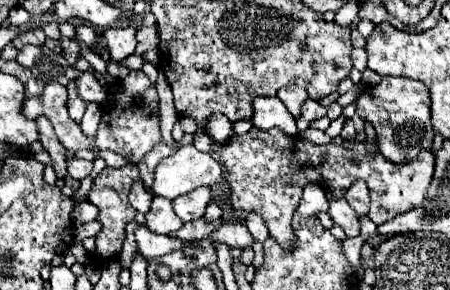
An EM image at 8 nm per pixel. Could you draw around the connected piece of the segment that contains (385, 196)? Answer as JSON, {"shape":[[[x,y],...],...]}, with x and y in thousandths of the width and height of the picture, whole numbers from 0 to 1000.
{"shape":[[[560,441],[551,462],[520,462],[493,517],[498,524],[484,531],[484,559],[502,586],[502,697],[516,724],[516,752],[547,766],[547,745],[556,731],[578,738],[596,779],[600,814],[636,869],[649,869],[658,848],[658,807],[644,766],[680,634],[711,634],[720,655],[729,655],[729,676],[747,690],[760,683],[796,614],[809,621],[822,655],[818,752],[831,772],[849,772],[938,703],[947,641],[956,634],[964,593],[964,531],[956,517],[938,517],[929,545],[911,559],[876,566],[858,552],[840,524],[840,510],[831,524],[818,524],[813,490],[791,490],[787,510],[764,510],[751,497],[707,503],[662,469],[636,469],[622,441],[604,441],[591,455]]]}

